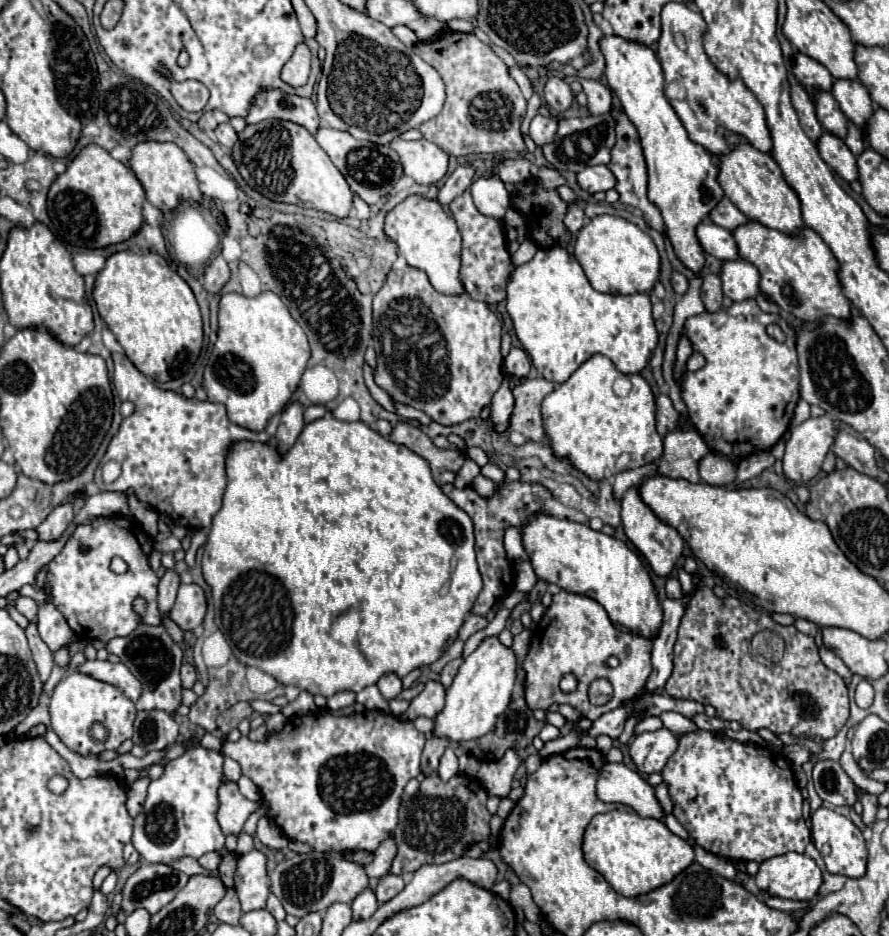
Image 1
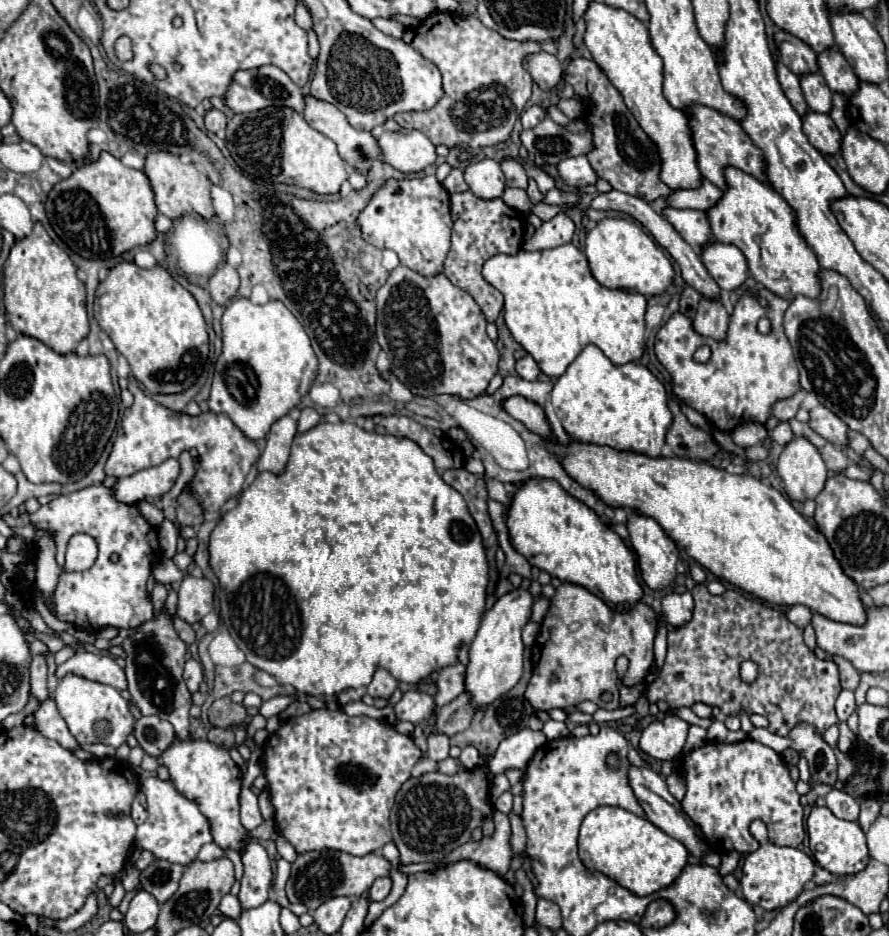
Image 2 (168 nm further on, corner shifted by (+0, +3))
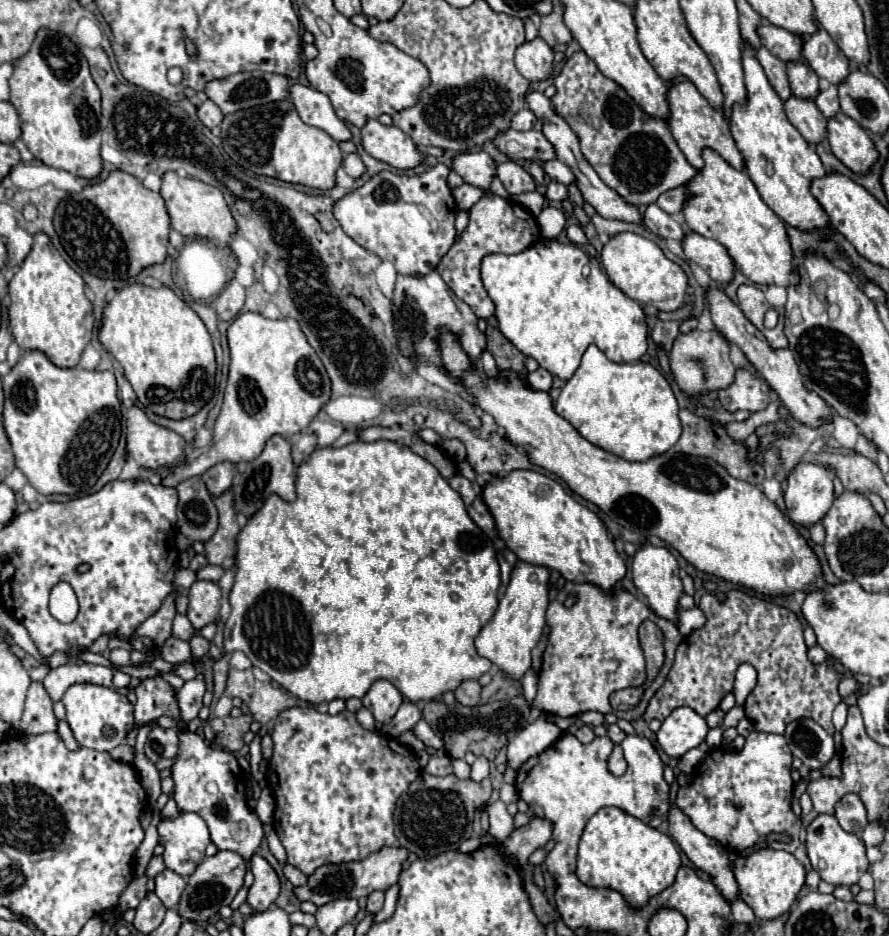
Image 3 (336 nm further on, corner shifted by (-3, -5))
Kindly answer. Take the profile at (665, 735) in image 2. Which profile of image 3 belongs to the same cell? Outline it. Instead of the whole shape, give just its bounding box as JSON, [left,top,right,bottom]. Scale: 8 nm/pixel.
[657,708,709,758]

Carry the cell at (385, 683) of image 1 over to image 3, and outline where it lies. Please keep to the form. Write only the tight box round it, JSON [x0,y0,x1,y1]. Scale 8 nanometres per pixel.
[363,680,403,722]

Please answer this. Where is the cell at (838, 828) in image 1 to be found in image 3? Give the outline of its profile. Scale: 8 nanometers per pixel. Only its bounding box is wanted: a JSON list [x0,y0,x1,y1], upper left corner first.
[807,814,869,886]

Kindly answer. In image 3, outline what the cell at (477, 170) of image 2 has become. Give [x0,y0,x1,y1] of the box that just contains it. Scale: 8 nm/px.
[453,150,495,190]

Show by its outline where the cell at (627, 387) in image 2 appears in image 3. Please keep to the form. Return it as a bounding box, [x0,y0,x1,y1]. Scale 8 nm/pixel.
[555,344,681,460]

